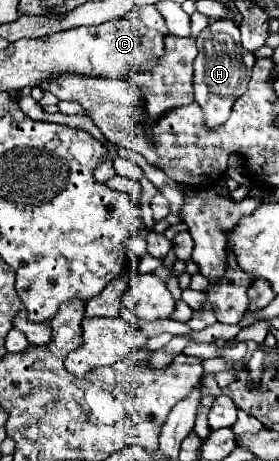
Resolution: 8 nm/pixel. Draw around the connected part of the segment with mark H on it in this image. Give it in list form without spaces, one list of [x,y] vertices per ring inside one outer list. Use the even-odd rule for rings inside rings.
[[[217,20],[215,22],[217,32],[213,34],[199,34],[197,38],[197,58],[193,62],[195,76],[193,76],[193,92],[195,92],[195,102],[203,110],[205,118],[205,128],[213,130],[221,124],[231,114],[231,108],[235,100],[245,94],[247,82],[255,64],[255,56],[241,46],[239,40],[239,28],[231,24],[231,20]]]

